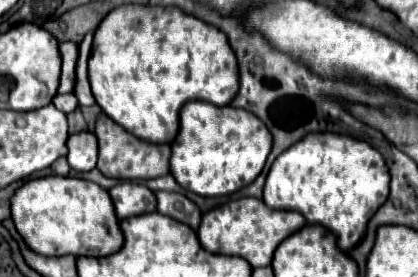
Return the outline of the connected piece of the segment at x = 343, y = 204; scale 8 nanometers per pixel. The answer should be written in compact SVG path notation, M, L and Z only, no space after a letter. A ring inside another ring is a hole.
M316 132L306 134L306 138L274 160L264 186L264 202L274 210L296 210L308 224L328 228L334 232L338 248L348 252L362 240L370 216L386 202L388 184L386 162L368 142L332 132Z

